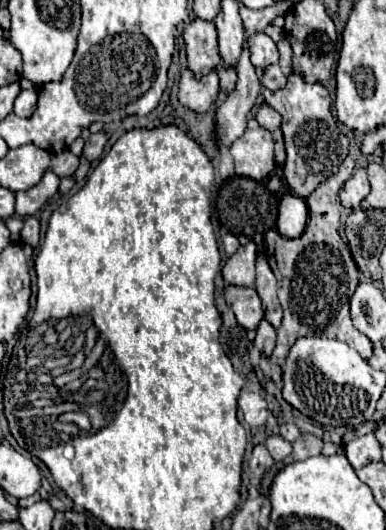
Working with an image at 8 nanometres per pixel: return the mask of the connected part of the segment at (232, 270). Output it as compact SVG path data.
M242 245L224 265L222 277L228 285L252 287L254 285L254 261L256 261L256 245Z

